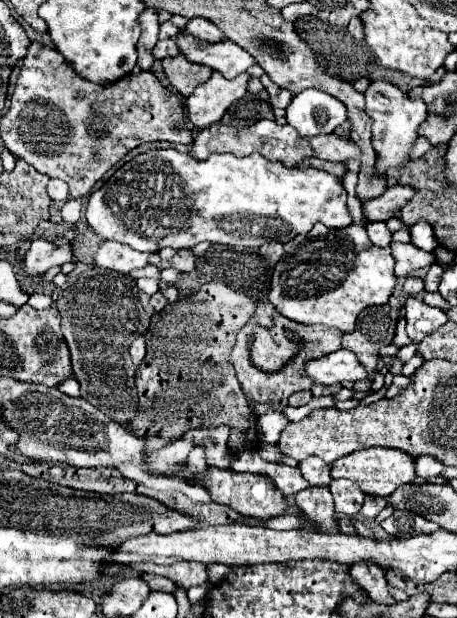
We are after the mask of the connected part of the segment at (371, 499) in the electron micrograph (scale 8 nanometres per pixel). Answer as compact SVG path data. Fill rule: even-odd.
M366 495L360 513L368 518L375 518L386 506L388 502L384 497Z

